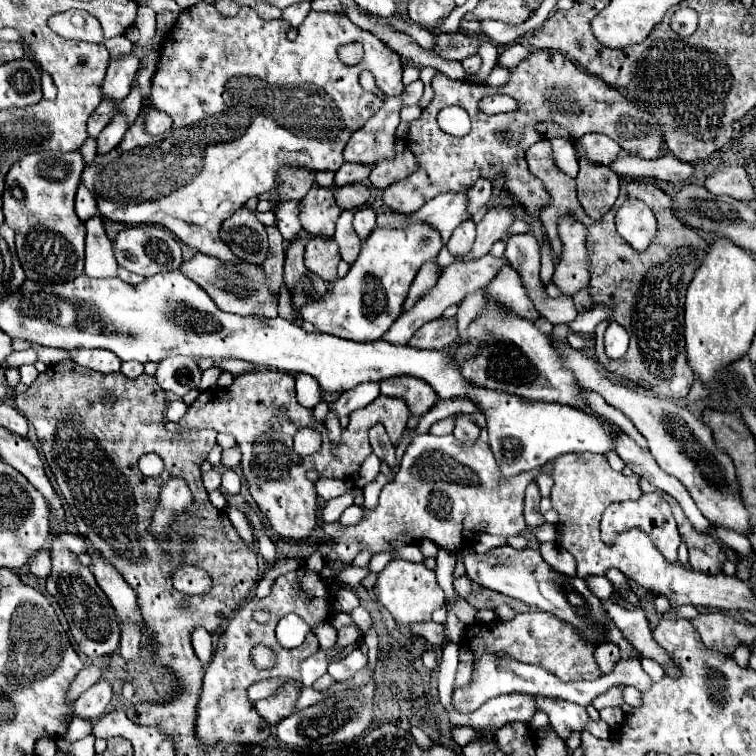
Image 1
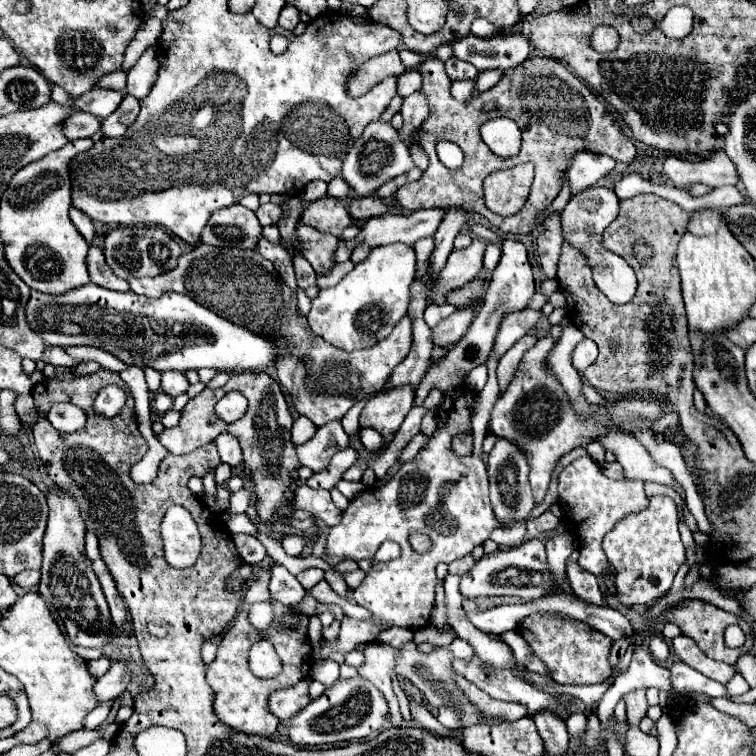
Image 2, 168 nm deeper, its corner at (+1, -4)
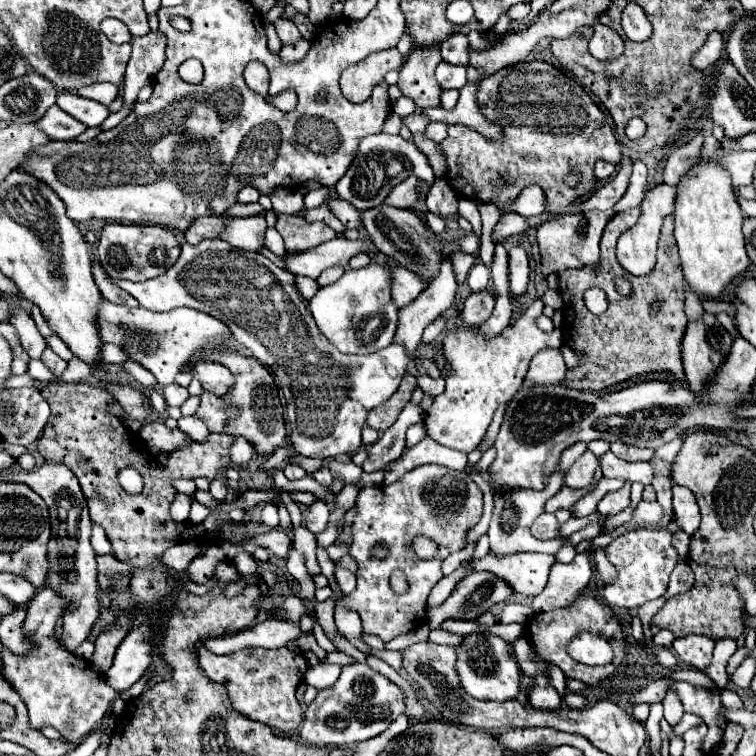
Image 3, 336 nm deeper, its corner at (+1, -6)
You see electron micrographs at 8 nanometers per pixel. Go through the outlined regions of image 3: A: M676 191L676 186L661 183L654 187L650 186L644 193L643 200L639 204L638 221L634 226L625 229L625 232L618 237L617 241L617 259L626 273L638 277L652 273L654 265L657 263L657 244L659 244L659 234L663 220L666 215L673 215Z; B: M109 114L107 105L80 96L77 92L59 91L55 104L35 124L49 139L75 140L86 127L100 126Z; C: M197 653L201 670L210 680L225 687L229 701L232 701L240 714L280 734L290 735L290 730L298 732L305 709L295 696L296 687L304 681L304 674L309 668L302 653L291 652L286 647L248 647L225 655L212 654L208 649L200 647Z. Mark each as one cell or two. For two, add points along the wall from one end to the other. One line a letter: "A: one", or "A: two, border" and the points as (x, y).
A: one
B: two, border (55, 104), (71, 115), (86, 126)
C: one

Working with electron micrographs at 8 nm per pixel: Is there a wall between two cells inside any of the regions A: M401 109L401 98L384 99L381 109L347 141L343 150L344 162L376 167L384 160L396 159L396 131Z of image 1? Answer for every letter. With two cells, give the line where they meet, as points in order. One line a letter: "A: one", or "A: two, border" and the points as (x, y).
A: one

